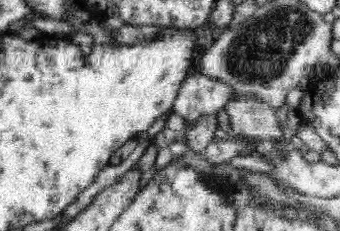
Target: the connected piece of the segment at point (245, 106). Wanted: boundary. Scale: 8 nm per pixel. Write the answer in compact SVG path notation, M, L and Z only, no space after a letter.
M239 97L224 110L230 116L232 131L250 138L260 138L266 145L286 140L284 126L275 119L275 109L255 97Z

